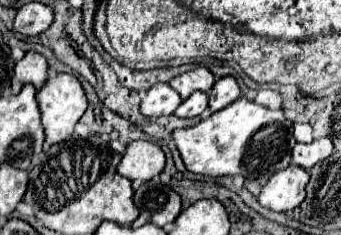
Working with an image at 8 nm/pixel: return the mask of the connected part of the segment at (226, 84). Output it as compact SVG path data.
M221 77L209 91L209 109L215 113L241 97L239 85L233 77Z

